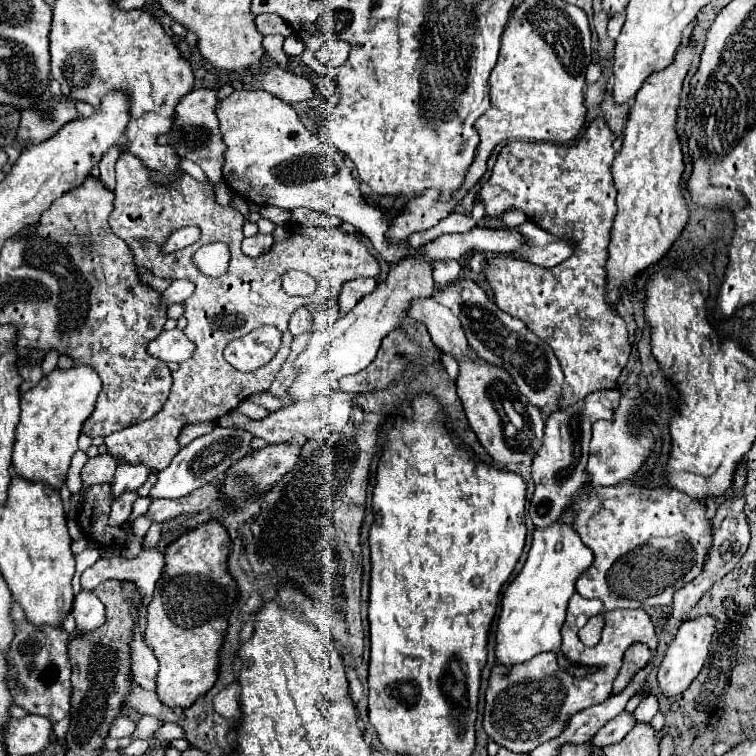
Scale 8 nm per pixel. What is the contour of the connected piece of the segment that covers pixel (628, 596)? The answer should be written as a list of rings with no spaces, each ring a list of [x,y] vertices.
[[[620,483],[616,487],[600,487],[596,493],[580,499],[576,505],[576,519],[564,517],[580,533],[584,545],[594,551],[592,567],[576,581],[576,591],[584,597],[604,601],[606,609],[636,609],[636,607],[670,607],[674,593],[704,571],[706,557],[712,549],[712,521],[706,517],[706,503],[674,487],[638,487]]]

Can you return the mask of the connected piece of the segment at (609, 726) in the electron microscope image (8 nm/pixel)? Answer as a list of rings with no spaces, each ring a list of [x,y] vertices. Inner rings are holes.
[[[622,711],[620,717],[614,717],[612,721],[608,721],[596,735],[594,735],[594,745],[596,749],[604,749],[610,743],[618,743],[626,737],[626,733],[636,725],[634,713]]]

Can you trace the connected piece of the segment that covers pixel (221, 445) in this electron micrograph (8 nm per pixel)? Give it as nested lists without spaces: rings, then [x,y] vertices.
[[[218,425],[214,431],[194,439],[190,445],[186,445],[182,451],[176,453],[176,457],[170,461],[170,465],[158,473],[158,481],[150,489],[150,497],[152,499],[184,497],[192,489],[198,489],[198,487],[206,485],[208,481],[220,479],[236,461],[240,461],[242,457],[252,453],[252,449],[250,449],[252,439],[254,439],[254,435],[240,427],[220,427]]]

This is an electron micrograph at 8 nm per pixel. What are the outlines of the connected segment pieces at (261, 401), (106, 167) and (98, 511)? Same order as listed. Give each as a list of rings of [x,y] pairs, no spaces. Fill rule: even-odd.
[[[254,393],[254,395],[250,395],[248,397],[252,403],[256,403],[256,405],[260,405],[260,407],[266,407],[266,409],[270,409],[270,411],[278,411],[278,409],[282,409],[284,405],[288,405],[288,403],[282,403],[282,401],[276,401],[270,393]]]
[[[114,145],[100,159],[100,179],[108,189],[114,189],[114,163],[118,161],[120,153],[122,153],[120,145]]]
[[[110,483],[90,485],[88,491],[84,493],[84,499],[82,499],[82,503],[78,507],[78,515],[76,515],[76,521],[82,529],[82,533],[86,535],[84,539],[88,543],[98,545],[96,549],[100,549],[100,551],[114,549],[118,545],[126,547],[134,537],[134,529],[132,529],[132,525],[128,525],[128,521],[118,527],[112,527],[108,523],[110,503],[112,503],[112,485]]]

